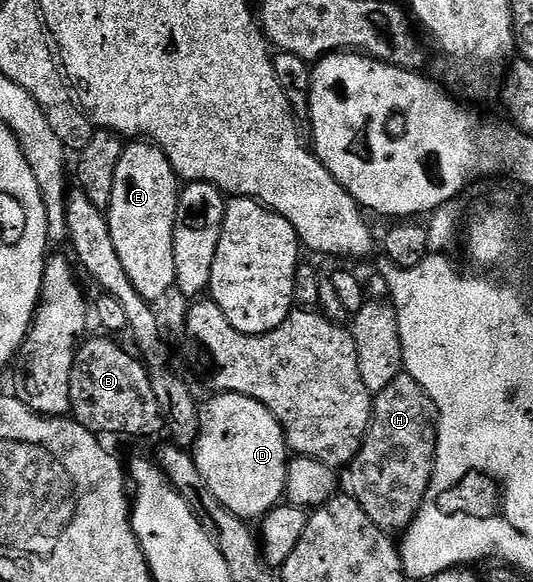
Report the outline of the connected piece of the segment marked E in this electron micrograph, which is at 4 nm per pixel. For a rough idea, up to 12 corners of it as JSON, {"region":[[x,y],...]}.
{"region":[[125,144],[106,212],[136,290],[176,283],[181,188],[159,145]]}

